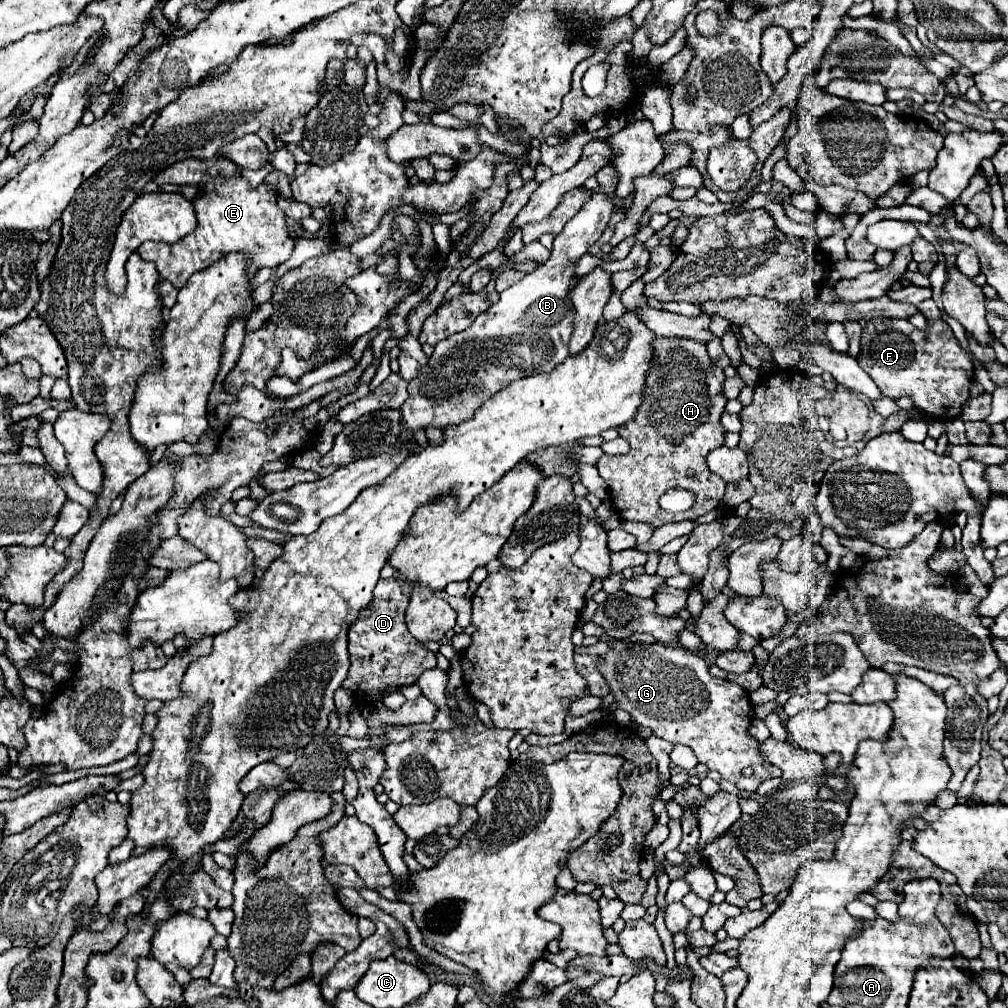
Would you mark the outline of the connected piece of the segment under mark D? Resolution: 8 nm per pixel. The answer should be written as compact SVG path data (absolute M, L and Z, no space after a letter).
M395 578L379 580L375 586L373 600L367 608L361 610L359 618L349 628L349 654L351 668L343 682L343 688L355 692L359 700L367 700L371 690L385 690L389 686L415 684L423 670L435 668L437 658L431 650L419 644L405 624L405 610L409 598L403 596L401 586Z

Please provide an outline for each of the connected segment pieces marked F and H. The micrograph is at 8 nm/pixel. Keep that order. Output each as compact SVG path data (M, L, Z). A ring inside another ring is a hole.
M875 318L867 324L871 326L863 330L857 362L875 380L883 396L891 400L909 396L919 412L935 420L959 418L973 382L973 358L957 342L949 324L941 318L929 320L925 330L901 318Z
M655 338L651 346L655 350L655 358L651 360L651 372L645 378L643 402L639 404L635 418L617 428L619 436L625 438L631 448L623 456L603 454L597 462L597 470L609 488L609 496L611 496L611 502L617 514L623 520L647 522L651 526L659 526L659 524L669 524L669 522L695 520L701 514L711 512L715 504L719 504L719 496L723 496L725 492L725 482L717 474L709 472L705 458L711 450L723 446L725 428L721 426L721 414L725 412L727 398L723 396L725 374L721 368L717 368L711 362L707 354L707 344L701 344L689 338ZM669 488L691 490L697 496L695 504L689 510L677 512L677 514L661 510L657 500Z

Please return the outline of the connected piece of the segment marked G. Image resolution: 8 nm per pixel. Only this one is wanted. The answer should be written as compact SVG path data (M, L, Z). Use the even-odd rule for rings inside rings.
M607 640L607 644L611 650L601 656L599 672L607 680L609 692L615 696L617 708L629 712L639 726L651 728L655 736L667 742L689 746L701 764L705 764L709 770L719 772L725 780L733 782L743 792L755 792L761 782L781 776L779 768L771 766L771 762L767 764L767 760L759 754L759 740L749 736L753 706L749 694L741 686L723 678L713 678L703 658L679 646L663 646L661 642L637 644L629 640ZM745 768L753 768L753 774L743 776Z

